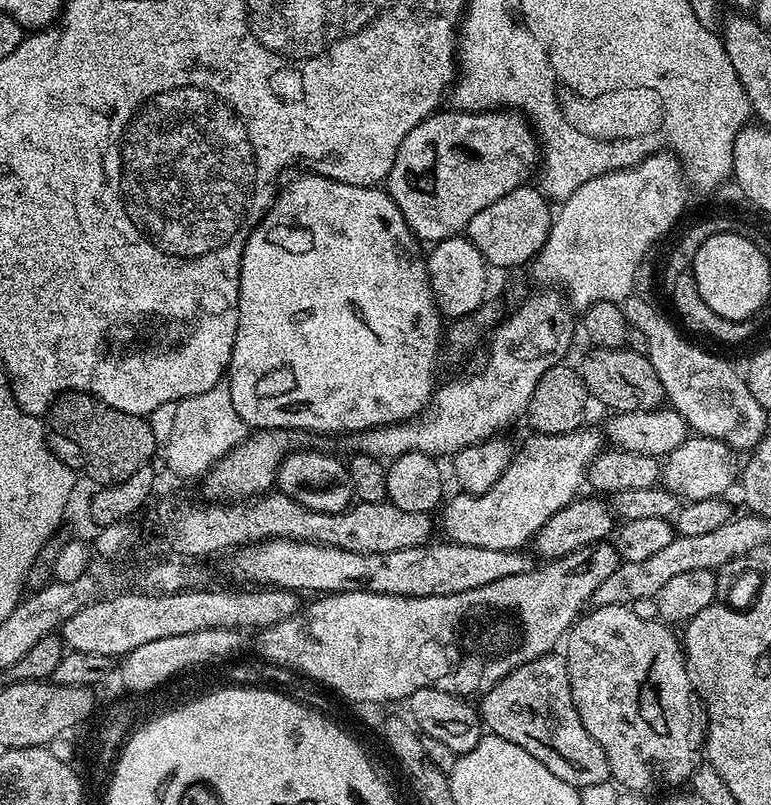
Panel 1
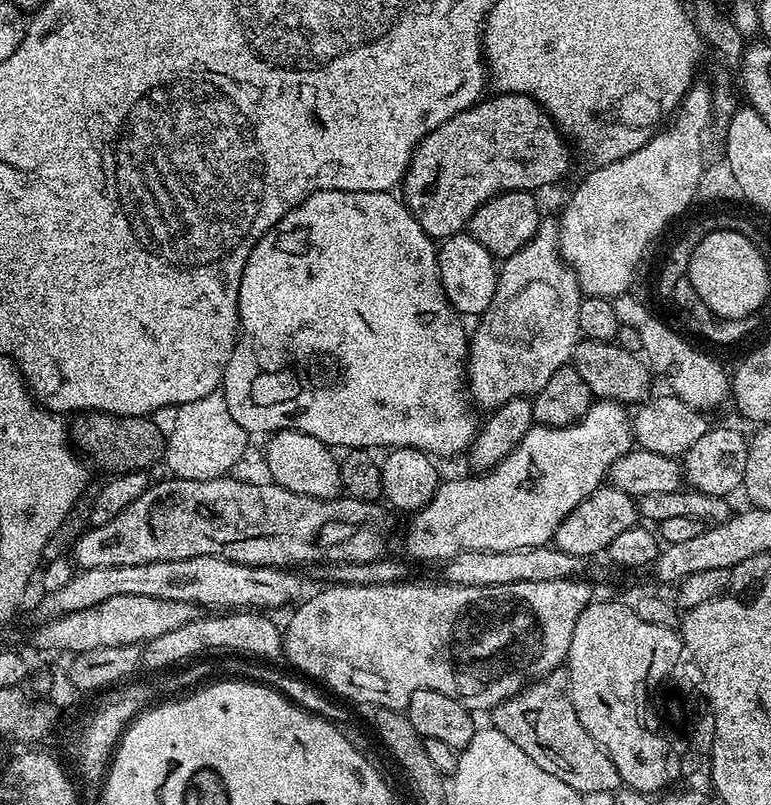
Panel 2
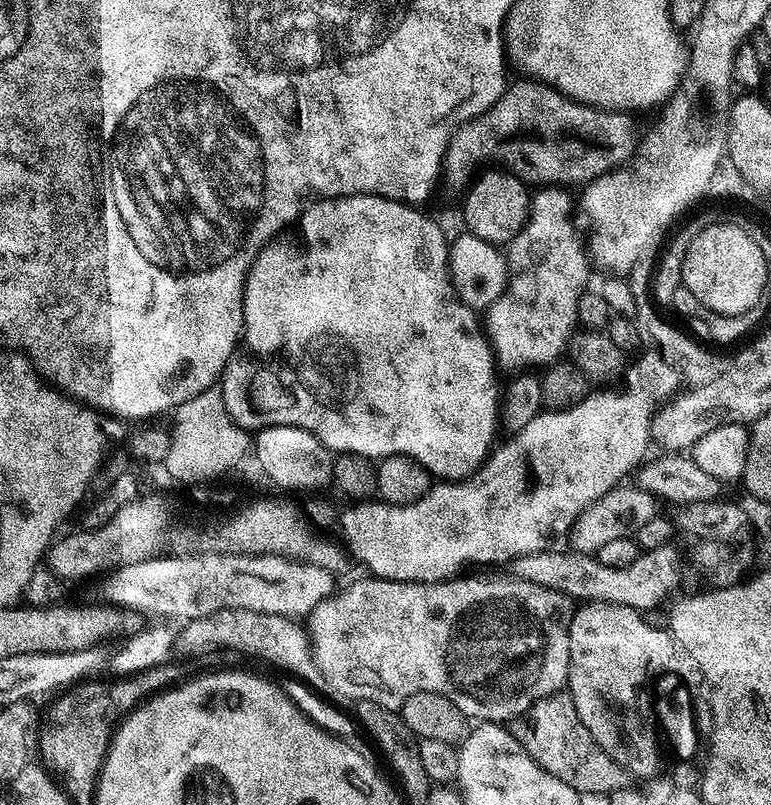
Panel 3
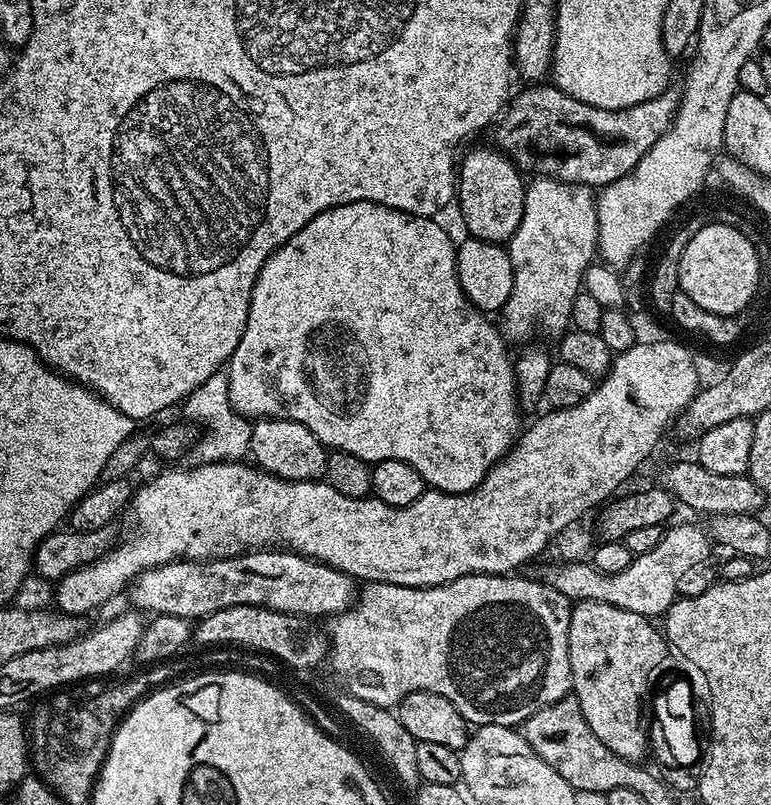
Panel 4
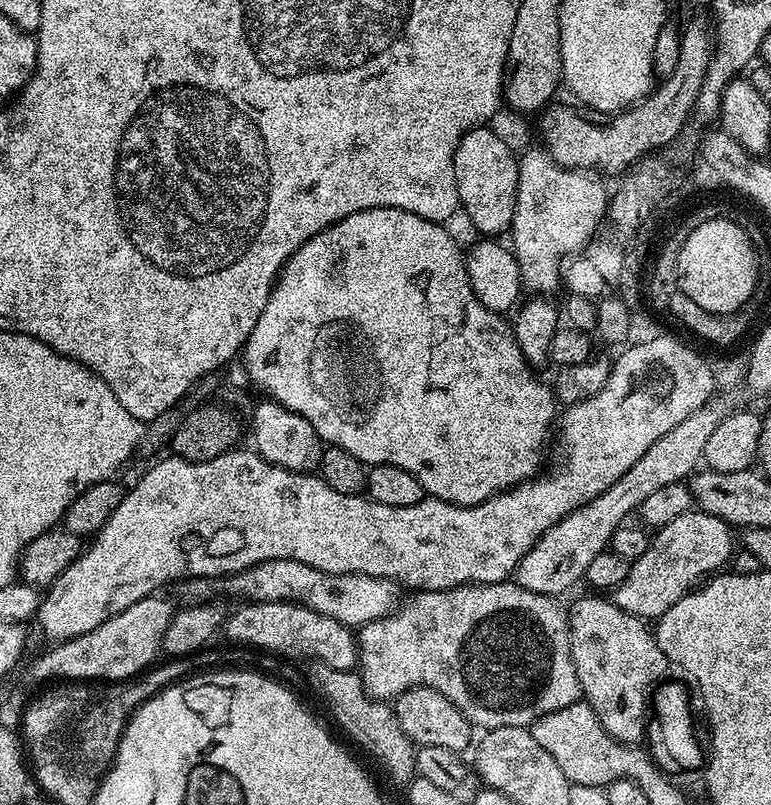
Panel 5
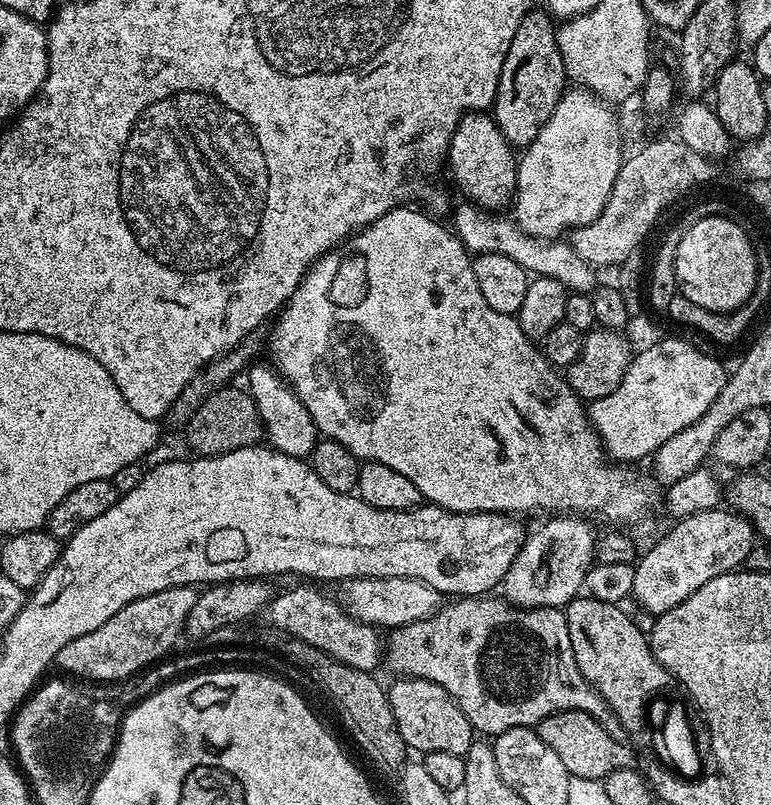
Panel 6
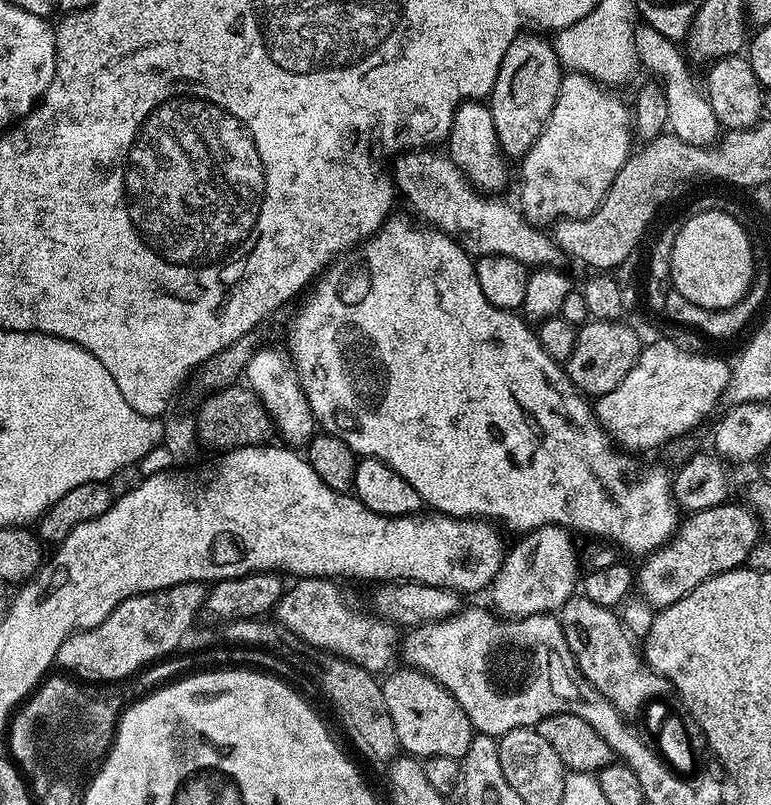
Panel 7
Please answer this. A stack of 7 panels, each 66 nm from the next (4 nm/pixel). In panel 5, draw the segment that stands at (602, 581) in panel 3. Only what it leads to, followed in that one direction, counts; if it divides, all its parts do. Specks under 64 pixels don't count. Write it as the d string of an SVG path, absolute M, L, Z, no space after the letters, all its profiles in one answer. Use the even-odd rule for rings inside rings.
M693 510L674 518L674 522L651 537L642 558L631 561L626 582L619 584L611 593L612 603L645 622L655 621L666 614L674 602L693 591L705 577L723 569L720 567L731 561L734 555L732 532L728 523L708 512Z

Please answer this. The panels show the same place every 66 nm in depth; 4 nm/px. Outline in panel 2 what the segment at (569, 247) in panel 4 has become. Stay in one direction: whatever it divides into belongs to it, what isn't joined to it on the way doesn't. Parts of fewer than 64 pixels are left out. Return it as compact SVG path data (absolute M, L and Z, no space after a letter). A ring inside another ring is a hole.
M541 219L536 236L499 265L494 298L478 317L477 324L480 325L471 329L470 355L466 365L466 384L470 389L471 403L477 409L495 410L512 398L531 398L540 392L542 386L550 382L554 370L565 367L571 361L576 345L582 339L578 326L581 299L578 278L560 254L560 225L555 219Z

